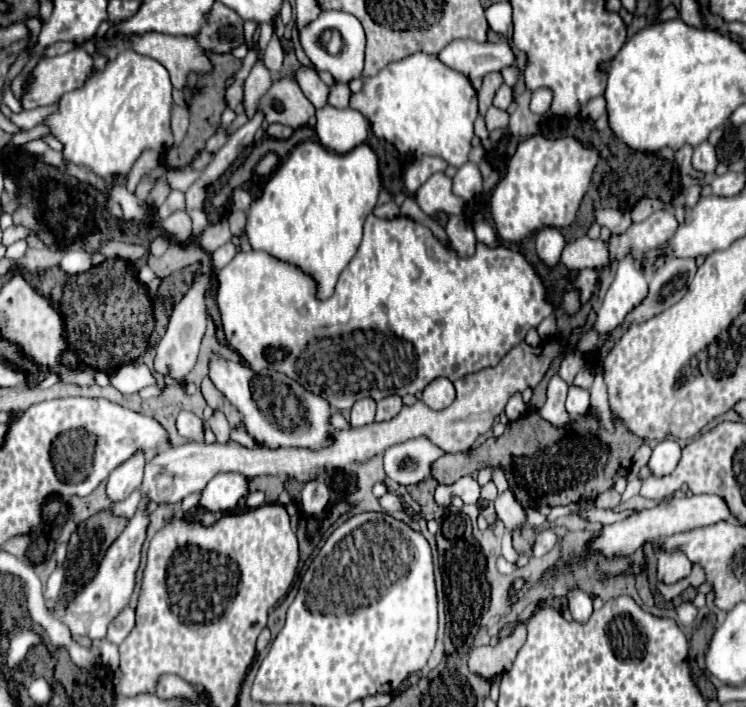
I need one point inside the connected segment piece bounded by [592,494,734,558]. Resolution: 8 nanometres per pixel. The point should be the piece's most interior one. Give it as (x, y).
(677, 515)

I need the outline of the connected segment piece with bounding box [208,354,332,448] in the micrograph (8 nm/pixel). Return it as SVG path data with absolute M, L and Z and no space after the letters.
M212 354L208 368L210 380L240 410L248 434L258 444L268 448L322 448L324 444L330 444L330 406L326 400L320 400L320 396L306 392L300 384L280 372L252 372L246 364L230 362L218 354Z

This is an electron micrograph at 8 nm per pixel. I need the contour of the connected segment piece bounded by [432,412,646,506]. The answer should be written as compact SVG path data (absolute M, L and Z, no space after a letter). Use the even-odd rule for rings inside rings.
M530 412L508 426L508 432L504 432L502 438L498 438L498 450L496 450L496 440L490 438L476 450L446 454L432 466L432 476L438 480L438 484L448 486L454 484L460 476L468 476L474 470L490 464L504 468L510 488L514 490L516 498L526 506L542 506L542 504L558 506L580 500L590 502L598 494L614 488L614 482L620 476L618 472L622 470L624 460L628 474L634 452L642 444L646 444L646 440L632 434L618 416L612 416L612 420L614 420L614 432L608 430L604 432L598 424L598 418L594 416L592 420L592 414L574 418L572 424L564 428L554 428L550 422L540 418L538 412ZM490 454L504 458L490 460Z

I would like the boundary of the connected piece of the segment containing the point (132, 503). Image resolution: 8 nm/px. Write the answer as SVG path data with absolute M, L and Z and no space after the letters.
M136 488L136 490L126 498L126 500L112 504L112 506L110 506L110 510L112 510L114 514L118 514L118 516L132 518L132 516L134 516L134 512L136 512L136 506L138 506L138 502L140 502L140 498L142 498L142 492Z

